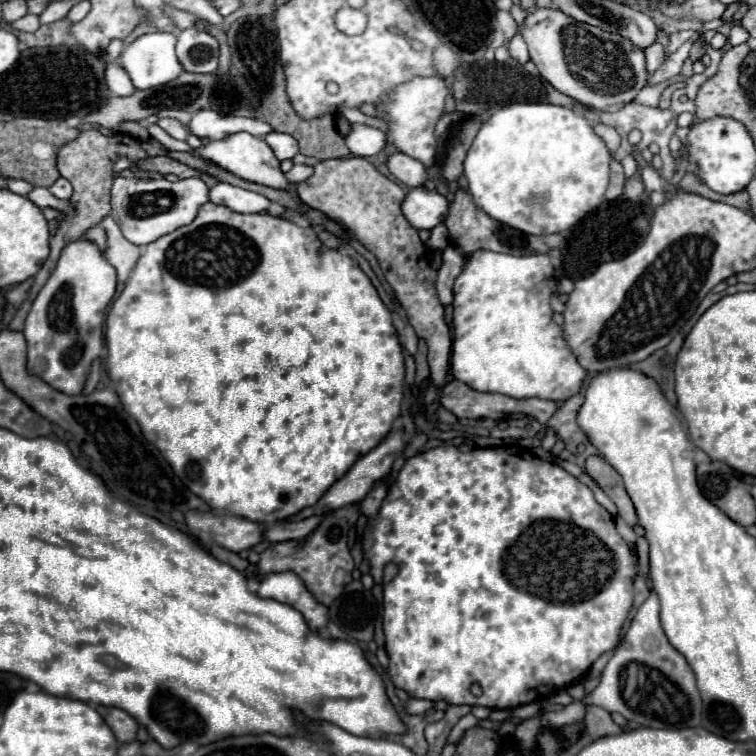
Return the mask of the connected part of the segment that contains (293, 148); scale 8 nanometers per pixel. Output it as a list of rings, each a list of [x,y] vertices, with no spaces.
[[[271,131],[265,135],[265,143],[271,147],[273,155],[279,159],[279,161],[285,161],[285,159],[293,159],[297,153],[299,153],[299,147],[297,147],[297,141],[287,135],[287,133],[277,133],[277,131]]]

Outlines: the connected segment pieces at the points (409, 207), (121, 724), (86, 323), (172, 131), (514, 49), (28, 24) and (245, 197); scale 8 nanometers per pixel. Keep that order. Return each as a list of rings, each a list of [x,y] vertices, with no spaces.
[[[425,187],[411,189],[403,201],[403,215],[415,229],[433,229],[447,219],[447,199]]]
[[[97,705],[95,709],[105,719],[105,723],[111,727],[119,743],[129,743],[135,739],[139,725],[127,711],[117,709],[117,707],[105,707],[105,705]]]
[[[79,239],[63,249],[55,271],[39,291],[25,321],[27,371],[31,375],[67,395],[83,391],[91,363],[101,355],[105,309],[115,295],[115,285],[113,265],[95,243]]]
[[[159,119],[157,125],[159,125],[163,131],[167,131],[171,137],[175,137],[175,139],[183,139],[183,141],[185,141],[185,137],[187,137],[185,125],[181,125],[177,119]]]
[[[519,33],[511,39],[511,43],[509,43],[509,53],[511,53],[511,57],[513,57],[515,61],[519,61],[521,65],[525,65],[525,63],[529,61],[527,45],[525,45],[525,41],[523,41],[523,37],[521,37]]]
[[[27,13],[25,17],[21,17],[19,21],[15,21],[15,23],[11,23],[17,31],[37,31],[39,27],[41,27],[41,21],[39,21],[39,17],[37,15],[33,15],[33,13]]]
[[[229,183],[213,185],[209,197],[211,197],[211,203],[225,205],[237,213],[261,213],[261,211],[267,211],[271,205],[267,197],[241,187],[233,187]]]

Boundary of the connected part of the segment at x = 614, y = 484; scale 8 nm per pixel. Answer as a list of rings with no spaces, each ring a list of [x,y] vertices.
[[[599,455],[587,457],[585,471],[587,471],[589,477],[609,495],[609,499],[617,505],[619,517],[621,517],[629,527],[635,527],[635,525],[637,525],[635,507],[633,507],[633,501],[629,499],[629,495],[627,495],[627,491],[625,491],[625,487],[623,487],[621,475],[619,475],[603,457],[599,457]]]

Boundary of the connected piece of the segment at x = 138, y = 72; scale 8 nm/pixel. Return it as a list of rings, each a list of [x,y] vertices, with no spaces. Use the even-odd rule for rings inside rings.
[[[155,31],[155,33],[141,35],[133,43],[123,47],[119,65],[125,69],[125,73],[129,75],[129,79],[133,81],[133,85],[137,89],[151,89],[151,87],[165,85],[165,83],[177,79],[179,73],[183,71],[177,55],[175,55],[175,43],[177,43],[177,37],[173,33]]]

